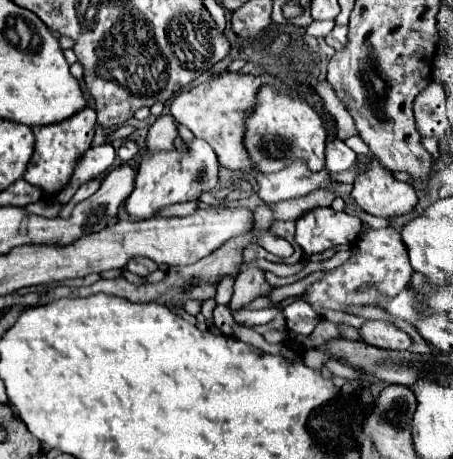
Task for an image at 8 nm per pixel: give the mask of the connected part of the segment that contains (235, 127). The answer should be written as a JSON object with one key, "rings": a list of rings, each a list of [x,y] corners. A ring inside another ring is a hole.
{"rings":[[[228,72],[218,80],[198,84],[198,86],[182,92],[180,96],[176,96],[170,106],[170,114],[182,126],[186,126],[196,138],[206,140],[214,148],[218,162],[222,166],[226,166],[230,170],[250,170],[252,164],[242,146],[244,120],[246,120],[246,112],[250,112],[250,108],[254,106],[254,94],[258,92],[260,84],[266,84],[268,80],[270,80],[268,76]]]}

